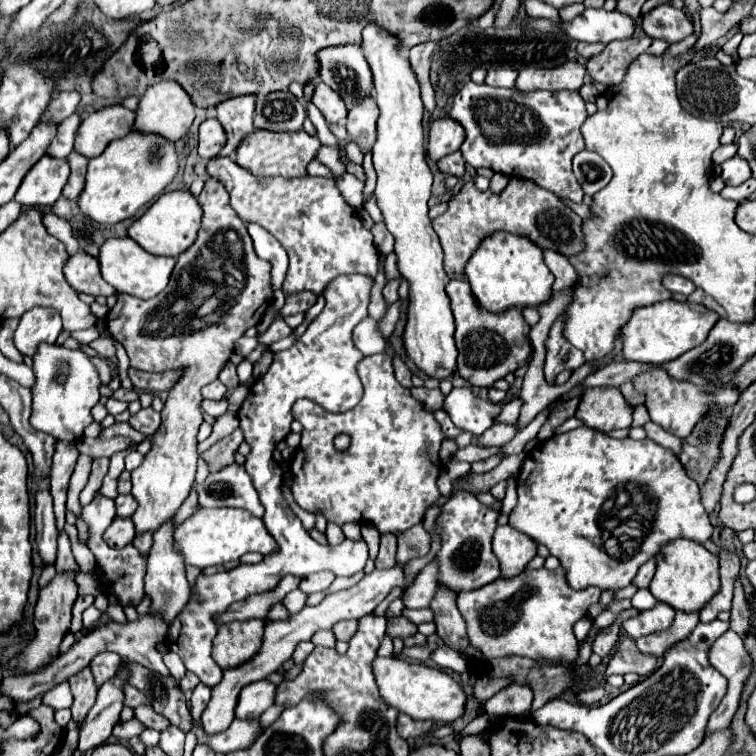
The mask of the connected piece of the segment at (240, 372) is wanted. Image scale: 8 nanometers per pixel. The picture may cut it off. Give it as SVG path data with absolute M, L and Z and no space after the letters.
M244 358L237 366L237 375L240 383L253 384L255 378L253 376L253 364Z

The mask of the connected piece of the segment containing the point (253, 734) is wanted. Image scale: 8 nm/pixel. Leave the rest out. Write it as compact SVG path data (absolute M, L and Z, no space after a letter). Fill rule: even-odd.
M193 720L191 732L197 736L197 742L211 746L217 752L233 752L233 750L243 750L247 746L251 746L255 742L255 738L259 736L259 730L263 730L259 726L259 720L233 720L231 726L217 734L217 736L209 736L201 730L199 720Z

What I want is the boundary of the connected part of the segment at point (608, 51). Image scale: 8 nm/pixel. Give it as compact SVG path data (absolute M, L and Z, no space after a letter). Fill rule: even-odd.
M649 36L641 38L625 38L625 40L615 40L605 46L605 50L597 56L591 56L585 62L585 68L589 76L605 86L615 86L623 80L629 64L639 56L639 54L655 54L663 56L663 52L669 48L667 40L655 40Z

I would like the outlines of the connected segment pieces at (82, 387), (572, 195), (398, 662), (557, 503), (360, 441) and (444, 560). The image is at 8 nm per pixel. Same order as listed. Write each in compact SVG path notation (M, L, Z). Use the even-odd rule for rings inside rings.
M41 344L33 356L35 386L33 392L33 412L31 426L39 432L47 432L57 440L79 440L83 430L93 422L91 408L99 402L99 376L89 356L81 350L69 350L57 344Z
M467 82L453 98L453 108L449 116L459 122L465 130L465 142L461 146L461 154L465 162L479 168L491 168L493 172L501 172L505 176L517 176L535 182L537 186L555 192L563 200L571 200L581 204L583 202L583 190L571 170L571 158L585 148L583 136L581 136L581 124L587 118L585 102L579 96L579 92L549 92L549 90L537 90L537 92L519 92L515 88L493 88L487 84L475 84Z
M377 656L371 668L373 668L381 698L393 708L397 708L399 712L415 720L431 720L439 724L451 724L463 714L465 692L461 684L457 684L449 674L441 672L439 668L419 664L419 662L407 662L395 656L389 656L389 658Z
M585 426L567 434L555 434L537 444L523 460L517 478L517 494L519 502L509 516L509 524L547 546L547 550L559 558L567 584L577 590L597 586L601 590L617 592L633 582L641 564L659 554L661 546L677 538L703 544L713 534L713 526L701 504L697 482L687 476L679 458L669 448L663 448L649 438L615 440Z
M373 354L365 356L359 364L359 378L363 382L365 394L361 402L343 414L331 414L319 408L313 400L297 400L291 408L295 420L303 424L301 444L291 458L291 492L297 504L311 514L321 512L327 522L343 526L347 522L355 524L373 524L379 534L401 534L407 532L411 526L419 524L425 516L425 510L431 508L439 500L437 478L441 472L439 448L445 440L445 434L433 414L429 414L423 404L419 404L407 388L403 388L391 364L391 354ZM339 434L347 434L351 444L347 450L335 450L333 438Z
M459 492L453 494L447 504L443 504L441 516L437 518L437 532L443 538L443 546L437 554L441 562L439 570L439 582L451 590L475 590L481 588L501 576L499 560L495 560L495 554L491 550L493 532L497 528L499 510L489 508L477 500L475 494Z

